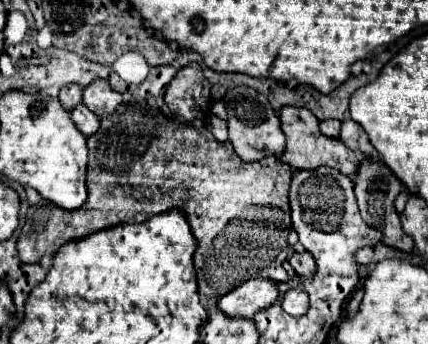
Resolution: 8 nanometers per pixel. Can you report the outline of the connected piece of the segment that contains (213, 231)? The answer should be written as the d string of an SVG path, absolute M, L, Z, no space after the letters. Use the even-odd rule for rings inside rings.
M120 104L112 116L102 120L100 130L88 138L88 152L88 200L82 208L92 212L48 212L48 204L30 206L18 236L20 260L40 262L44 254L54 254L68 240L76 240L122 222L144 222L154 214L180 208L184 210L198 242L194 266L202 294L224 296L238 284L250 280L250 276L270 278L276 282L290 278L282 268L288 256L286 238L292 230L288 204L292 168L288 164L282 164L274 156L258 162L244 162L236 156L230 142L214 140L202 120L200 126L194 122L178 124L164 116L160 108L148 104Z

